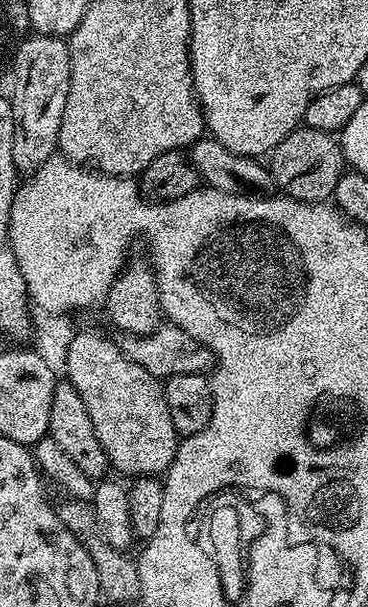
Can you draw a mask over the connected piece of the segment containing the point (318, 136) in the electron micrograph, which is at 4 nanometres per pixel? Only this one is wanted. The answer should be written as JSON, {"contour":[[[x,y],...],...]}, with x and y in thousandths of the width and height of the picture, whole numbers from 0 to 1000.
{"contour":[[[829,209],[796,213],[750,244],[734,247],[728,277],[747,306],[796,331],[894,333],[913,315],[913,301],[935,283],[935,260],[921,227],[905,219]]]}

